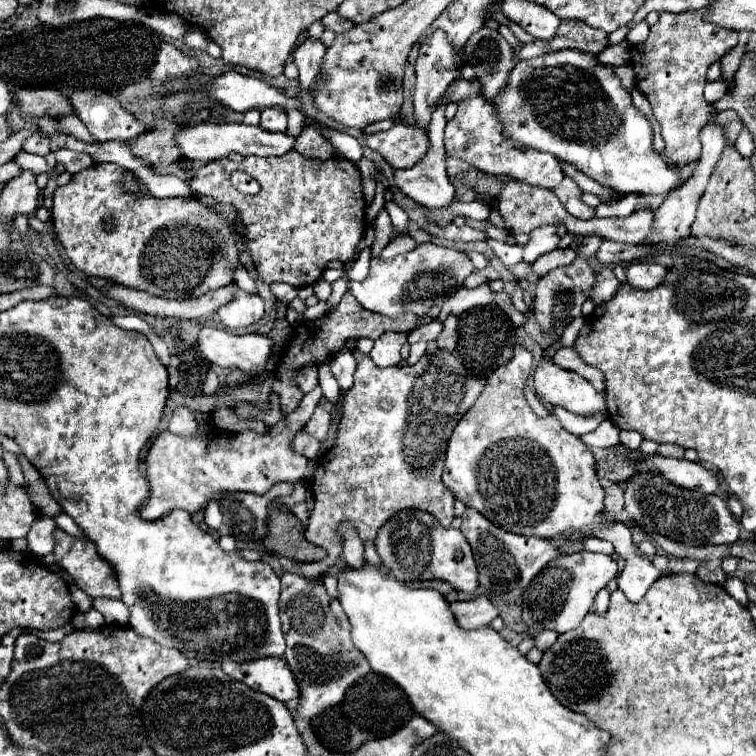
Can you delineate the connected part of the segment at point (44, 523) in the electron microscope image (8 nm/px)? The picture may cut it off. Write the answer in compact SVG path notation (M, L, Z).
M37 516L37 520L33 522L29 534L27 534L27 542L29 542L29 550L37 556L47 556L49 552L53 552L55 540L53 540L53 528L55 522L49 516Z

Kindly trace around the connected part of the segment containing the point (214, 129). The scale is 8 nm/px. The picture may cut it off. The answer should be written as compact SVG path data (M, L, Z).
M203 122L193 128L181 130L175 136L179 148L183 150L183 156L189 160L219 160L227 158L231 152L239 152L243 156L283 156L285 152L291 152L295 148L295 136L287 132L269 132L261 126L247 126L247 124L211 124Z

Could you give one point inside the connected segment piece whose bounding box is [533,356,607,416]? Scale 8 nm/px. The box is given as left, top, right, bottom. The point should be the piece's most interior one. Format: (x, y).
(559, 387)

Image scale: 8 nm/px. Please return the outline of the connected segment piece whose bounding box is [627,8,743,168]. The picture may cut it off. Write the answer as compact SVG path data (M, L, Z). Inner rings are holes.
M705 8L685 10L679 14L663 12L659 22L651 26L649 38L643 44L631 48L631 58L627 62L635 70L635 82L639 92L649 100L655 118L661 124L661 134L665 140L663 154L677 168L683 168L701 156L699 132L715 118L717 124L723 126L729 146L735 144L739 132L743 130L743 122L737 112L713 112L711 104L707 104L703 98L707 68L713 62L719 62L727 52L737 46L735 30L707 22L703 20L703 16Z

